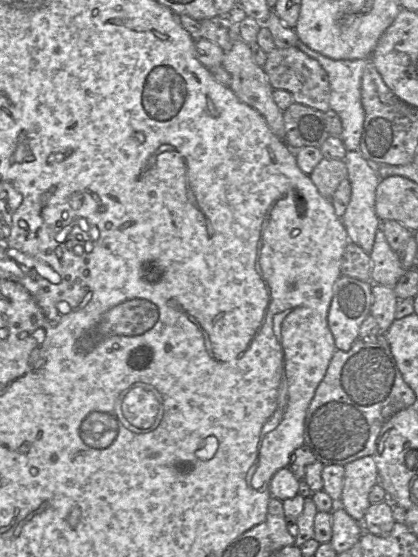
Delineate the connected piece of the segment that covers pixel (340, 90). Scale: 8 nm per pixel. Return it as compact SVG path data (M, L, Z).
M300 39L296 47L306 55L317 60L328 75L330 85L330 109L335 111L342 122L340 138L347 151L355 151L360 148L360 139L365 119L365 111L361 102L361 79L369 60L335 60L326 57L305 45Z

